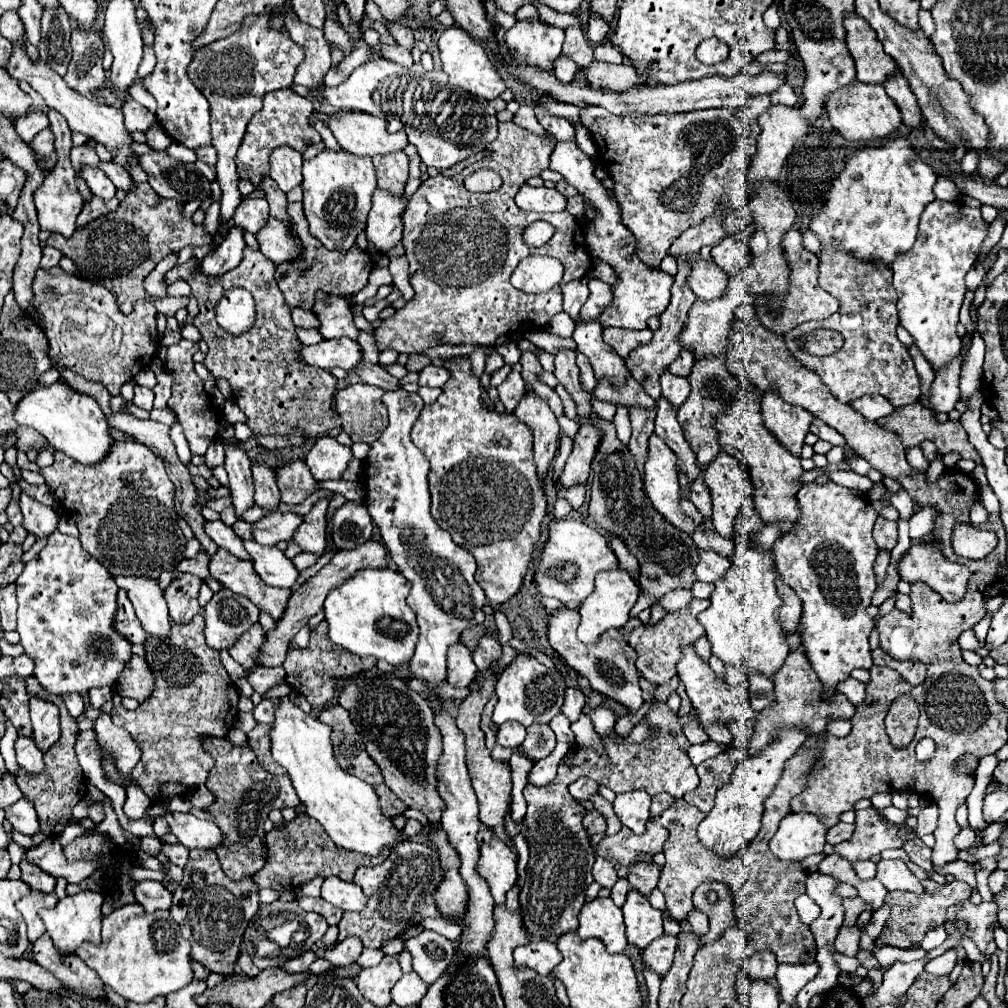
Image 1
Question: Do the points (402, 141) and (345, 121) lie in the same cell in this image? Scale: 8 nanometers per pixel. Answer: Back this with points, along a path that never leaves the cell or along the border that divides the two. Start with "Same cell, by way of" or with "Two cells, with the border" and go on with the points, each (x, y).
Same cell, by way of (368, 134)

